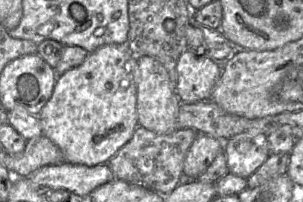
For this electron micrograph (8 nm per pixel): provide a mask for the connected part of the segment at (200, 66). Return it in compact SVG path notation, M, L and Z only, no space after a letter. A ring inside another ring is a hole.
M185 50L178 59L176 94L184 103L210 100L219 81L222 64Z

